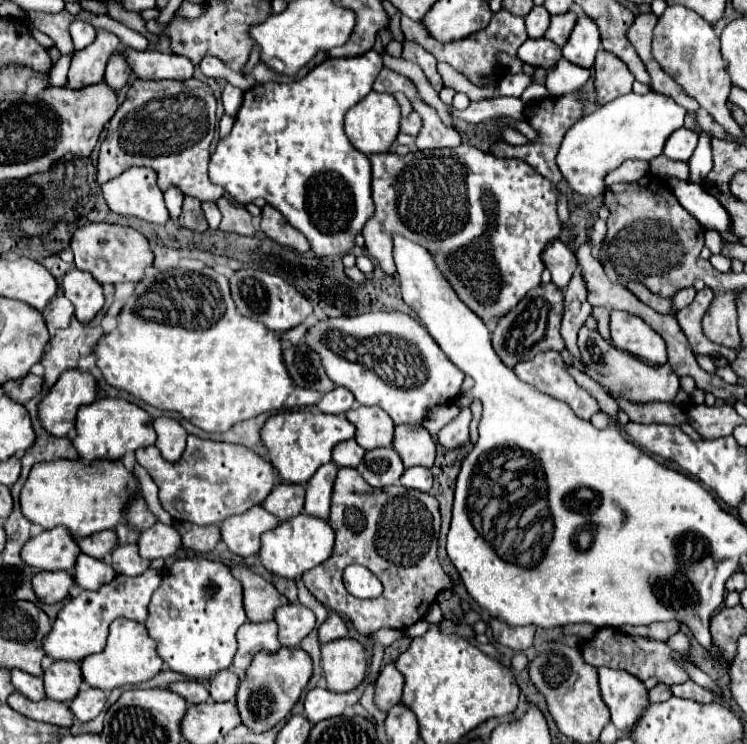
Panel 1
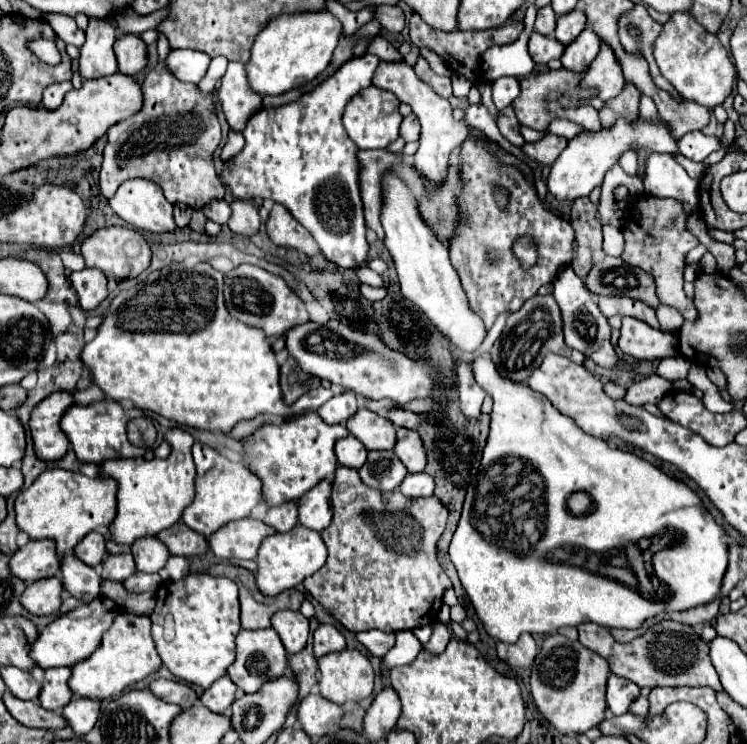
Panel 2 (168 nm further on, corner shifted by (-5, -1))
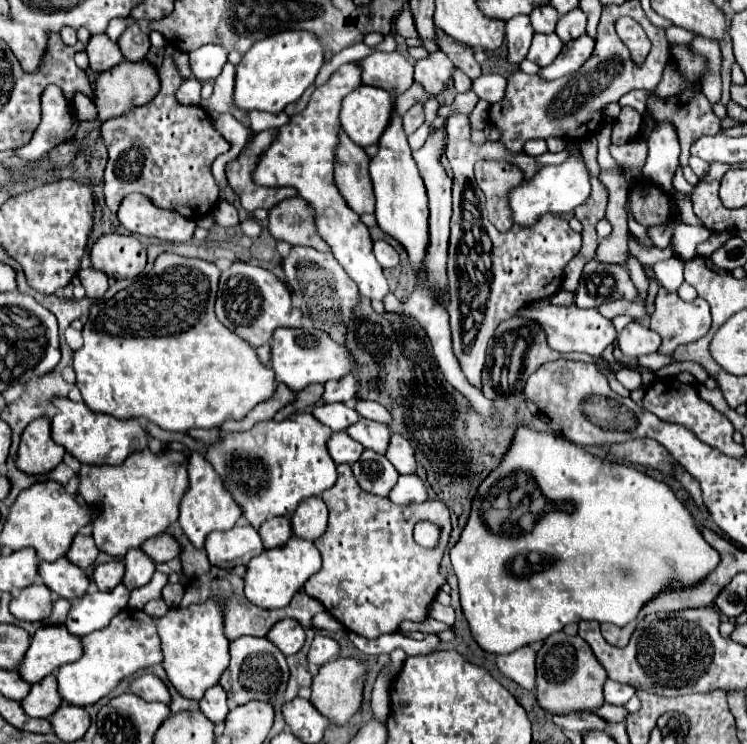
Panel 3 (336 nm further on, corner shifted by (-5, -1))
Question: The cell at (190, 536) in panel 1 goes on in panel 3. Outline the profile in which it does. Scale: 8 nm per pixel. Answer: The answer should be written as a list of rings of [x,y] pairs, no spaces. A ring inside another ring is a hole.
[[[160,533],[158,537],[152,537],[152,539],[146,541],[144,545],[140,545],[140,549],[142,549],[154,563],[168,563],[170,559],[178,557],[178,553],[180,553],[178,543],[176,543],[168,533]]]

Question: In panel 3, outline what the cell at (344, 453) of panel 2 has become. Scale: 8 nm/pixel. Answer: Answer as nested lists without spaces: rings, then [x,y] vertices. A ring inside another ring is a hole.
[[[342,431],[342,433],[332,433],[332,437],[328,439],[328,451],[336,463],[352,465],[354,461],[358,461],[364,447],[352,437],[348,437],[348,433]]]

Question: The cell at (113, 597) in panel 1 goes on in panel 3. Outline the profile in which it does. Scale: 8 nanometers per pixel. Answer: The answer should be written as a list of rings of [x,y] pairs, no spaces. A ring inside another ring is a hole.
[[[64,625],[40,627],[18,665],[20,677],[28,683],[38,683],[60,665],[76,661],[78,653],[82,653],[82,645],[78,645],[78,641],[80,637],[70,635]]]

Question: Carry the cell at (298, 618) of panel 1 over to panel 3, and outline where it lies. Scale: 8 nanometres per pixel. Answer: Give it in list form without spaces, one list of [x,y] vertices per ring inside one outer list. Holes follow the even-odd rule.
[[[284,619],[270,629],[266,639],[272,641],[284,655],[294,655],[302,649],[304,639],[306,639],[306,631],[302,629],[302,625],[298,625],[298,621]]]

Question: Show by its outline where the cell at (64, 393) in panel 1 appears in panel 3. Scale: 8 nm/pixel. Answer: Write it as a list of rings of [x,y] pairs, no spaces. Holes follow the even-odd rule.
[[[38,417],[22,433],[16,467],[26,475],[44,475],[62,461],[64,453],[50,437],[50,419]]]

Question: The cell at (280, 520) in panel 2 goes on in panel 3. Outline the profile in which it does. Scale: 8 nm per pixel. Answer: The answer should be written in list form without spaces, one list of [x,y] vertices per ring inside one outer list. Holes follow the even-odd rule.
[[[272,517],[270,521],[266,521],[266,525],[262,525],[262,529],[258,533],[260,533],[264,549],[280,547],[292,537],[290,519],[286,519],[286,517]]]

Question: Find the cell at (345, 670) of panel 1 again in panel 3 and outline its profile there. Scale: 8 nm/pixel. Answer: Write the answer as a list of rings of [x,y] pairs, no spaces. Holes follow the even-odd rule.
[[[334,659],[318,669],[318,675],[312,683],[310,703],[334,725],[346,725],[350,717],[362,705],[362,689],[364,689],[364,665],[358,659]]]

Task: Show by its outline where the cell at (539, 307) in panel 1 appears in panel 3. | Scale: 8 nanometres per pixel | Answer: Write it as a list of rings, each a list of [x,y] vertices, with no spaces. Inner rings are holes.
[[[510,317],[510,321],[504,321],[498,325],[496,333],[490,339],[488,345],[488,355],[486,355],[486,365],[482,369],[482,393],[490,399],[500,399],[500,397],[510,397],[518,395],[524,389],[526,379],[544,363],[562,359],[562,353],[554,353],[546,345],[546,335],[534,321],[522,321],[520,317]]]

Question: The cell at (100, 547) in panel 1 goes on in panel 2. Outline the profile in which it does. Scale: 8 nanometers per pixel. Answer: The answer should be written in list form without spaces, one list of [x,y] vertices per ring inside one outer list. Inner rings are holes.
[[[92,531],[92,533],[88,533],[88,535],[74,547],[74,553],[76,553],[76,557],[82,559],[86,565],[96,567],[96,565],[102,561],[104,553],[106,553],[106,539],[104,539],[100,533]]]

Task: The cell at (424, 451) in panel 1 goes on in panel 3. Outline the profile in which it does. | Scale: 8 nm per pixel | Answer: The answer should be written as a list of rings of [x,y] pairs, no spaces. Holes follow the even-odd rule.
[[[398,435],[390,437],[390,445],[388,445],[388,451],[386,451],[386,457],[396,467],[396,471],[400,475],[416,473],[414,449],[410,447],[410,443],[404,437],[398,437]]]

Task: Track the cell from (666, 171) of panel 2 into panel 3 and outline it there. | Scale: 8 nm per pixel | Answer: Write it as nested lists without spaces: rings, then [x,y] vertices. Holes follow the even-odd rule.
[[[668,121],[654,123],[654,129],[650,131],[646,143],[648,143],[648,159],[642,169],[642,175],[670,193],[672,177],[678,167],[678,155],[680,155],[680,143],[674,125],[670,125]]]

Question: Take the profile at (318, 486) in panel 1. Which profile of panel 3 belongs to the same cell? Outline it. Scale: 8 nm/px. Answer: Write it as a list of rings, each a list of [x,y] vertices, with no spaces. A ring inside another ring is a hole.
[[[310,497],[302,505],[298,505],[296,513],[290,519],[292,531],[300,539],[316,541],[328,523],[328,509],[320,497]]]

